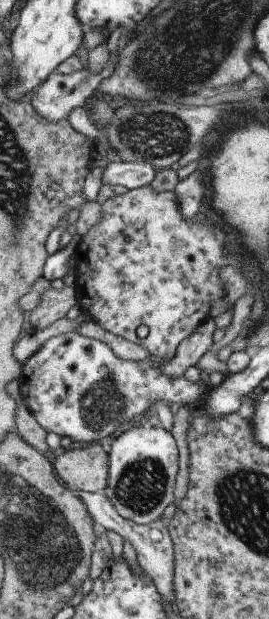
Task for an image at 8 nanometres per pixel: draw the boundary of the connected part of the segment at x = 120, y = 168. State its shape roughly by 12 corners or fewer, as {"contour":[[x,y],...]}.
{"contour":[[109,161],[100,183],[131,190],[153,180],[156,170],[139,162]]}

